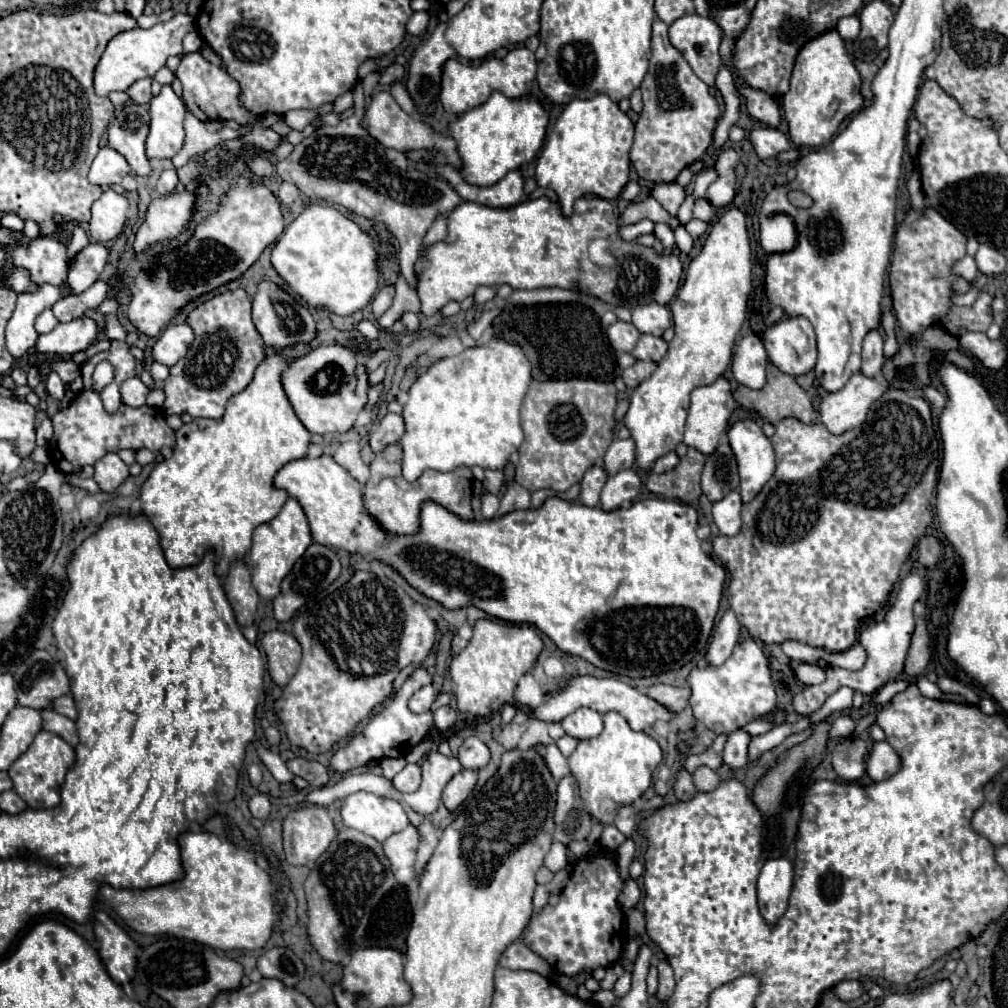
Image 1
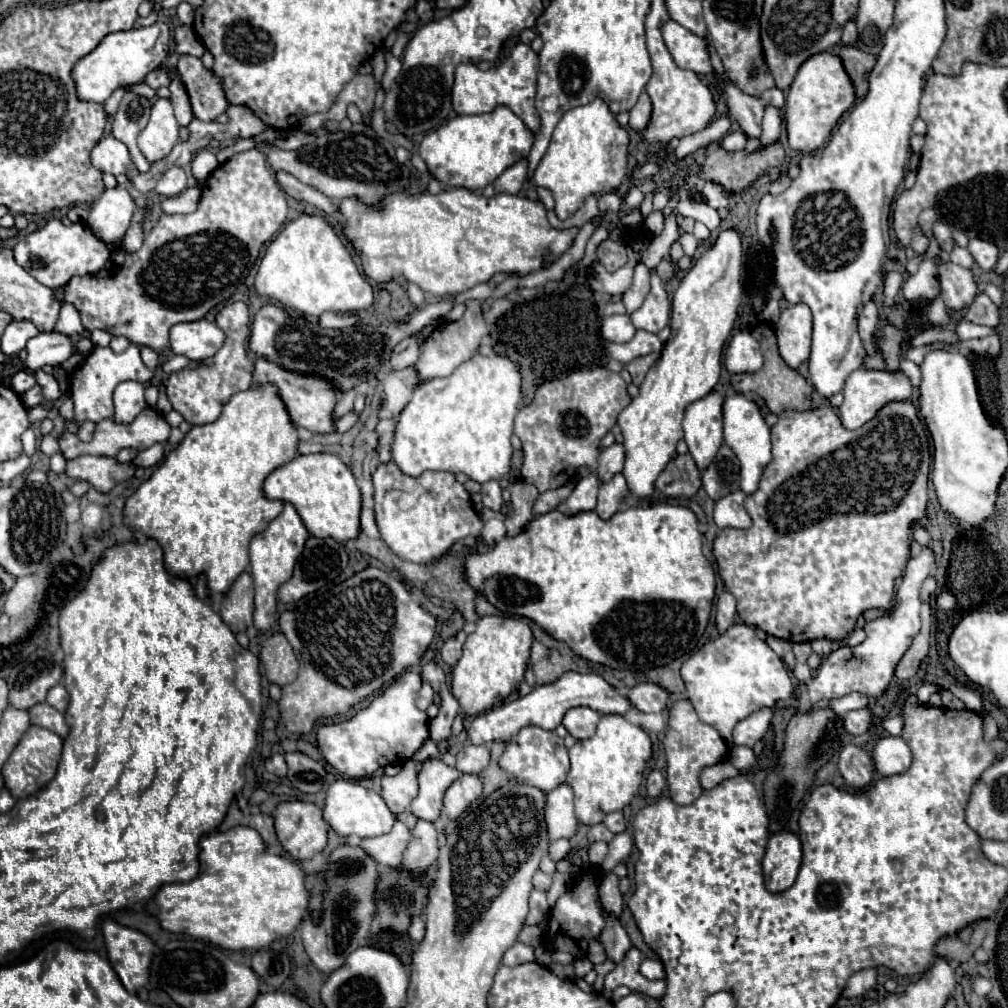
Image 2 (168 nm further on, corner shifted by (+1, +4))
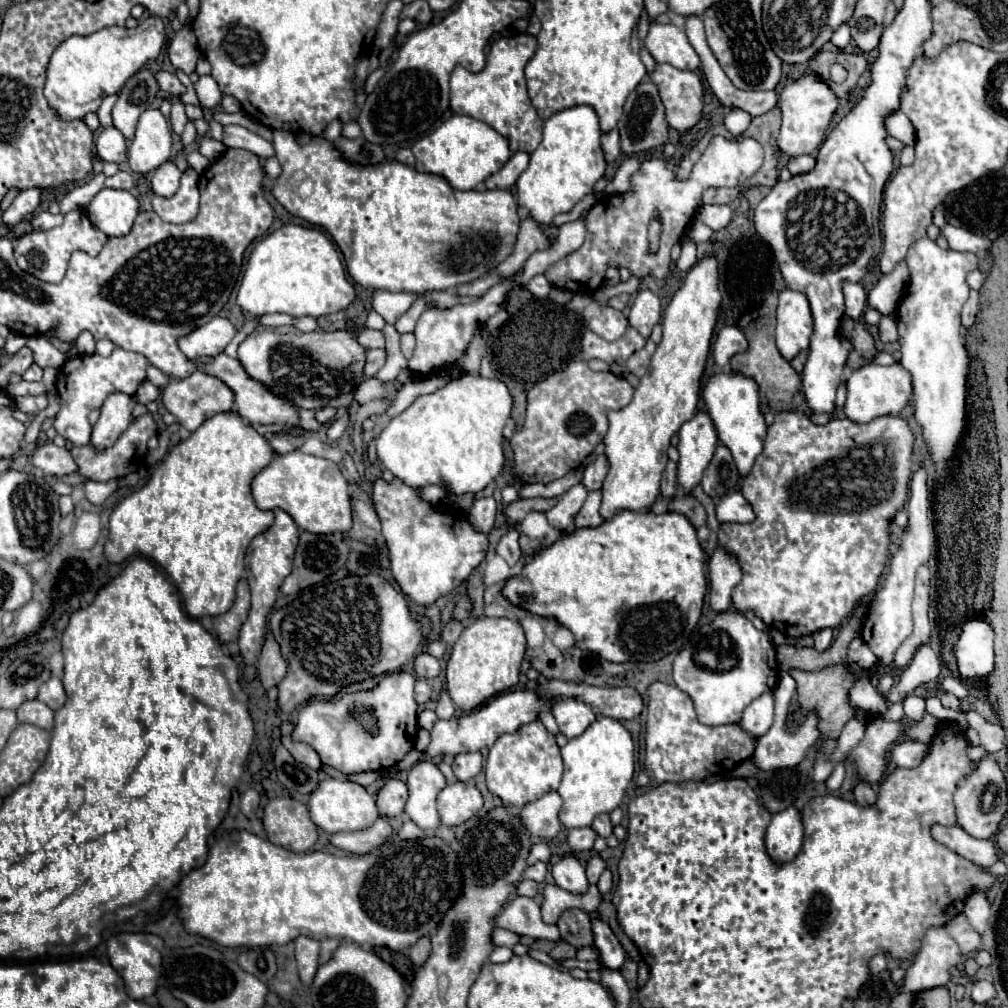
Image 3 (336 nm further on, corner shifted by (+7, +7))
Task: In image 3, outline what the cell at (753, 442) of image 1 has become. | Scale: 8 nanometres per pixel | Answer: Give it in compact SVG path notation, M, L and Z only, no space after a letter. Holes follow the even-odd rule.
M714 374L708 384L704 386L704 402L706 402L706 412L710 414L718 438L724 446L730 448L740 476L748 476L756 456L762 452L762 442L766 436L766 424L760 414L760 398L758 398L758 386L754 380L740 376L740 374Z

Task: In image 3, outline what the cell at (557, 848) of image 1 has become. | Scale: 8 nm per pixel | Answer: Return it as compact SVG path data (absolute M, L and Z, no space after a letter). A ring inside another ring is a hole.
M534 862L534 864L530 864L528 868L526 868L526 872L524 872L524 876L526 878L530 878L530 880L536 880L536 882L544 882L544 878L546 878L546 864L544 862Z

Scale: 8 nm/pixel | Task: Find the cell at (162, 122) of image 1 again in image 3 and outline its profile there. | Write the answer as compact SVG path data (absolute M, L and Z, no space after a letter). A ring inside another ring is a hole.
M146 110L136 126L134 142L128 148L130 168L138 174L148 174L170 158L172 130L160 110Z

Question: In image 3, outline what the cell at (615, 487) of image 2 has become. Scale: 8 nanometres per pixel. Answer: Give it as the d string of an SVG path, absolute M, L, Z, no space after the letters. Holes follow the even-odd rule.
M592 490L582 506L582 510L576 516L576 526L600 526L604 518L600 516L600 500L602 500L602 490Z

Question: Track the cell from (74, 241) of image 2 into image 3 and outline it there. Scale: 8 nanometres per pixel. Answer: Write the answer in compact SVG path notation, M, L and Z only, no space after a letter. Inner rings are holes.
M72 210L66 214L64 222L56 228L50 228L50 230L42 230L42 232L28 232L28 234L22 234L18 240L16 240L16 246L14 246L14 258L18 262L18 266L36 276L38 280L42 282L52 282L52 284L58 284L64 274L66 274L66 268L68 268L68 262L70 262L70 256L72 252L76 250L82 250L90 256L98 256L102 246L106 244L108 236L104 236L98 228L94 228L86 216L84 210Z

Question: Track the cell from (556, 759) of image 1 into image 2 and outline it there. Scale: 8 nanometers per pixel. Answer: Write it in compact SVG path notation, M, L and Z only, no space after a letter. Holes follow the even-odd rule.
M522 727L522 731L516 737L512 737L510 743L506 745L498 765L516 783L530 783L530 787L538 787L544 793L562 785L570 769L568 751L564 747L564 741L556 733L544 731L540 727Z

